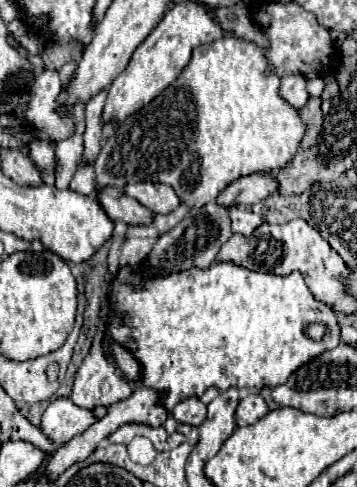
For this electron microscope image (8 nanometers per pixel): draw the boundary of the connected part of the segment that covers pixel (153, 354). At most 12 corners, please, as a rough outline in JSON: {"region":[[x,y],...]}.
{"region":[[300,272],[112,282],[146,386],[274,388],[340,344]]}

